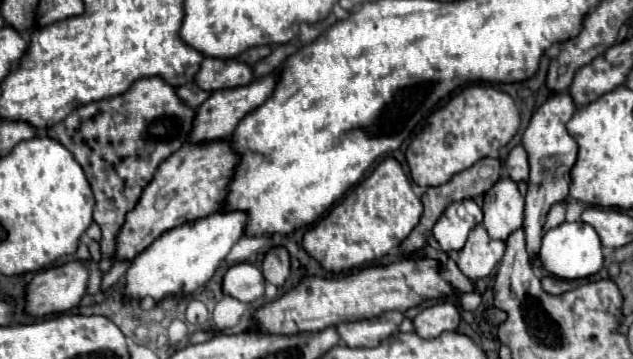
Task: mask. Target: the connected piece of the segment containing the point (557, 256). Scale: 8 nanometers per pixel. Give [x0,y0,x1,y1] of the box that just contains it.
[539,223,603,279]

